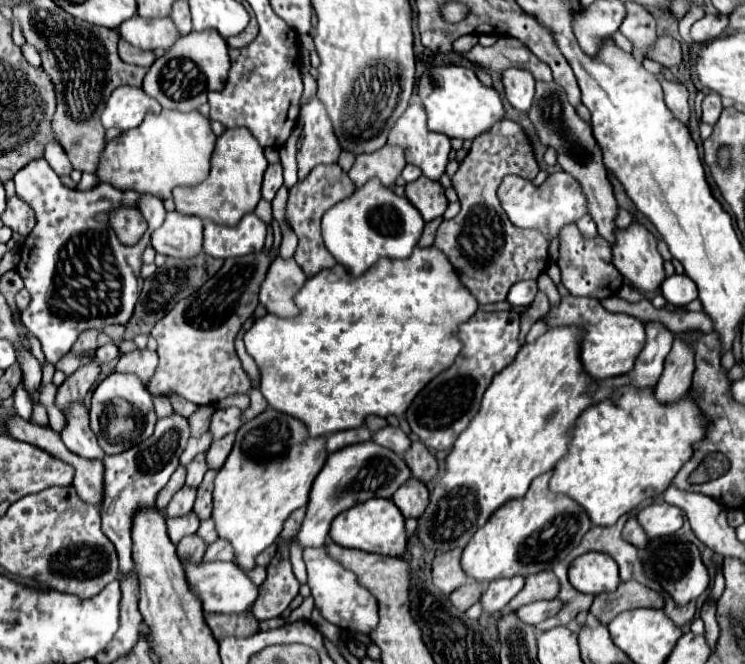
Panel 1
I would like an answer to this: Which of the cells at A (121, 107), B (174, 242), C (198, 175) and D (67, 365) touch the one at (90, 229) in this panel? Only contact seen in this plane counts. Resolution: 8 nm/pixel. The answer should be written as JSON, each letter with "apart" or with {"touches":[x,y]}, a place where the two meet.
{"A":"apart","B":{"touches":[157,228]},"C":{"touches":[131,189]},"D":{"touches":[61,358]}}

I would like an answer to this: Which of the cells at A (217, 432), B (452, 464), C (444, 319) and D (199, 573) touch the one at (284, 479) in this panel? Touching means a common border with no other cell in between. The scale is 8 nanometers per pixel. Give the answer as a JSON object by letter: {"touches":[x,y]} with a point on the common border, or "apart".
{"A":{"touches":[239,427]},"B":"apart","C":{"touches":[297,420]},"D":{"touches":[239,567]}}

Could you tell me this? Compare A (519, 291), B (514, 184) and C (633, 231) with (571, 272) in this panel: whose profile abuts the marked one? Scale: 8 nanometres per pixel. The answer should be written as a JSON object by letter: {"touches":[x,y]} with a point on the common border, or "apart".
{"A":"apart","B":{"touches":[565,227]},"C":{"touches":[613,263]}}

